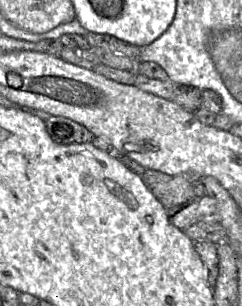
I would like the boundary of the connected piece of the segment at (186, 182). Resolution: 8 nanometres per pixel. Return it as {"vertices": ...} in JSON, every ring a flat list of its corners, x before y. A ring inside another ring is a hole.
{"vertices":[[146,169,141,179,166,209,195,197,191,178,188,176,169,175,158,170]]}

